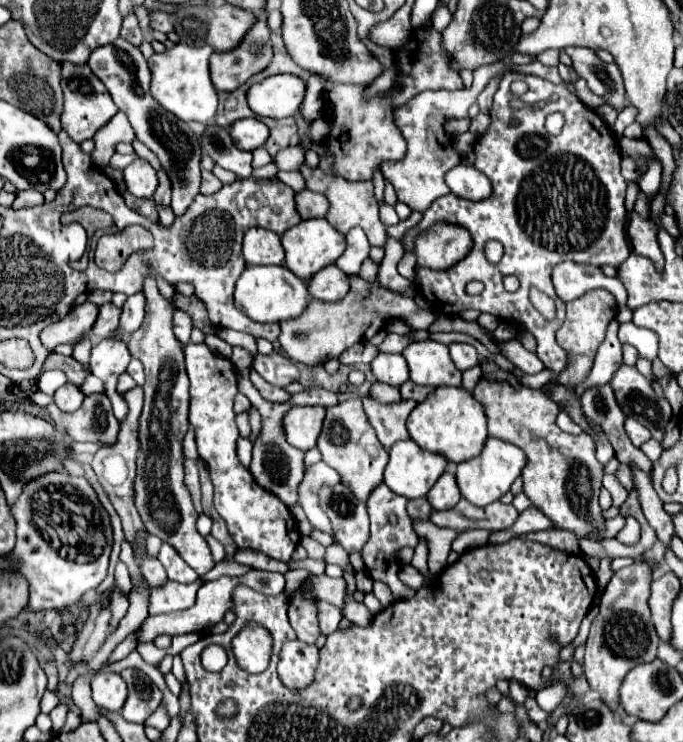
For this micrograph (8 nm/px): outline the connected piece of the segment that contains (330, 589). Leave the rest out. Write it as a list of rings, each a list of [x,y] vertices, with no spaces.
[[[313,576],[309,578],[309,582],[313,584],[315,596],[319,600],[331,602],[337,608],[343,606],[343,598],[345,598],[345,580],[343,578],[329,578],[329,576]]]

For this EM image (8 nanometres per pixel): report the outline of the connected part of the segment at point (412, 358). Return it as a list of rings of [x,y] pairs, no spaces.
[[[423,340],[423,342],[413,342],[403,350],[403,356],[409,364],[409,378],[415,384],[421,386],[461,386],[461,370],[453,364],[451,356],[449,356],[449,348],[441,342],[435,340]]]

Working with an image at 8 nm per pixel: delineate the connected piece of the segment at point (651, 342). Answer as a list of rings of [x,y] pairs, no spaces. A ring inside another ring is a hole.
[[[633,322],[629,324],[621,324],[619,326],[619,340],[621,342],[629,342],[631,346],[635,346],[639,350],[639,356],[647,358],[647,360],[655,360],[657,358],[657,348],[659,348],[659,340],[655,338],[653,330],[641,328]]]

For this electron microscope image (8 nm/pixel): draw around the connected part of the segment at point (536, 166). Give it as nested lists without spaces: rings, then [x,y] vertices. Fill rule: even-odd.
[[[509,72],[503,76],[499,90],[493,96],[491,126],[475,142],[475,168],[479,168],[493,184],[493,194],[481,202],[469,202],[463,198],[443,196],[433,202],[425,212],[417,228],[407,232],[405,244],[411,246],[415,236],[435,220],[447,220],[465,226],[475,244],[473,250],[449,270],[415,268],[415,284],[429,304],[441,308],[445,314],[459,314],[467,308],[489,312],[501,320],[513,320],[523,324],[537,338],[537,356],[553,372],[561,372],[567,366],[565,350],[555,342],[555,332],[561,328],[565,318],[565,302],[551,288],[551,270],[565,260],[613,266],[619,268],[623,260],[631,254],[625,224],[625,188],[627,182],[621,176],[621,152],[613,130],[587,108],[573,92],[563,84],[551,84],[537,76]],[[513,80],[527,82],[529,90],[519,96],[525,104],[521,110],[511,110],[509,102],[513,98],[509,86]],[[545,102],[543,108],[533,110],[531,104]],[[551,112],[561,112],[565,118],[563,130],[553,136],[545,130],[545,118]],[[489,240],[499,240],[505,254],[499,264],[489,264],[485,258],[485,244]],[[505,276],[517,276],[521,286],[515,294],[503,288]],[[481,280],[485,290],[479,296],[469,296],[465,292],[467,282]],[[529,288],[537,288],[551,296],[557,304],[557,320],[549,322],[531,304]]]

